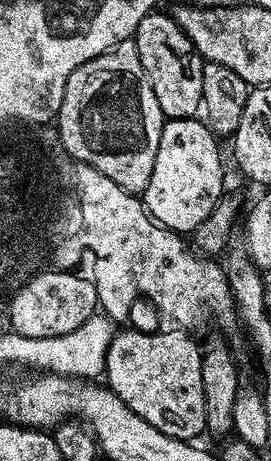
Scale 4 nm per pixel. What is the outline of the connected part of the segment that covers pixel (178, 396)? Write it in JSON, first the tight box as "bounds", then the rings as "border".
{"bounds":[103,328,206,440],"border":[[[180,328],[161,330],[158,334],[144,334],[141,330],[125,330],[114,333],[111,348],[107,348],[105,373],[103,375],[107,386],[113,390],[115,396],[123,400],[132,412],[137,413],[147,422],[165,433],[169,437],[184,440],[197,440],[197,437],[206,433],[203,368],[201,367],[202,347],[192,333]]]}

